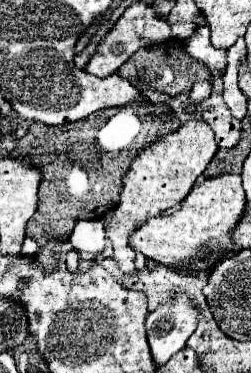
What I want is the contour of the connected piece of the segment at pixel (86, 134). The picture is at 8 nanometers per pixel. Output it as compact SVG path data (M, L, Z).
M141 99L141 133L135 139L131 139L131 143L125 149L113 151L105 149L99 143L97 133L117 113L119 109L113 113L99 111L83 121L63 123L57 127L33 123L27 135L17 141L17 155L33 157L43 175L39 187L39 207L27 223L27 237L33 237L41 247L47 245L47 241L67 241L79 219L101 219L105 211L115 209L115 205L119 203L121 179L125 177L137 153L143 147L151 145L151 141L165 137L179 125L179 119L173 115L159 121L159 117L153 115L153 107L149 105L149 101Z

